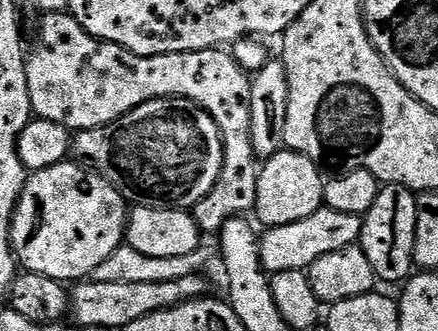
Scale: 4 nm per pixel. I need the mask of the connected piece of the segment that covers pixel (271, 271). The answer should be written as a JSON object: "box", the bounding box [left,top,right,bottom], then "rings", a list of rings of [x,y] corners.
{"box":[256,208,362,276],"rings":[[[323,208],[312,212],[312,216],[304,220],[296,220],[296,224],[271,226],[265,231],[266,235],[263,238],[261,235],[256,242],[262,269],[270,276],[293,270],[309,271],[310,265],[320,256],[355,245],[362,237],[362,219],[361,214]]]}

